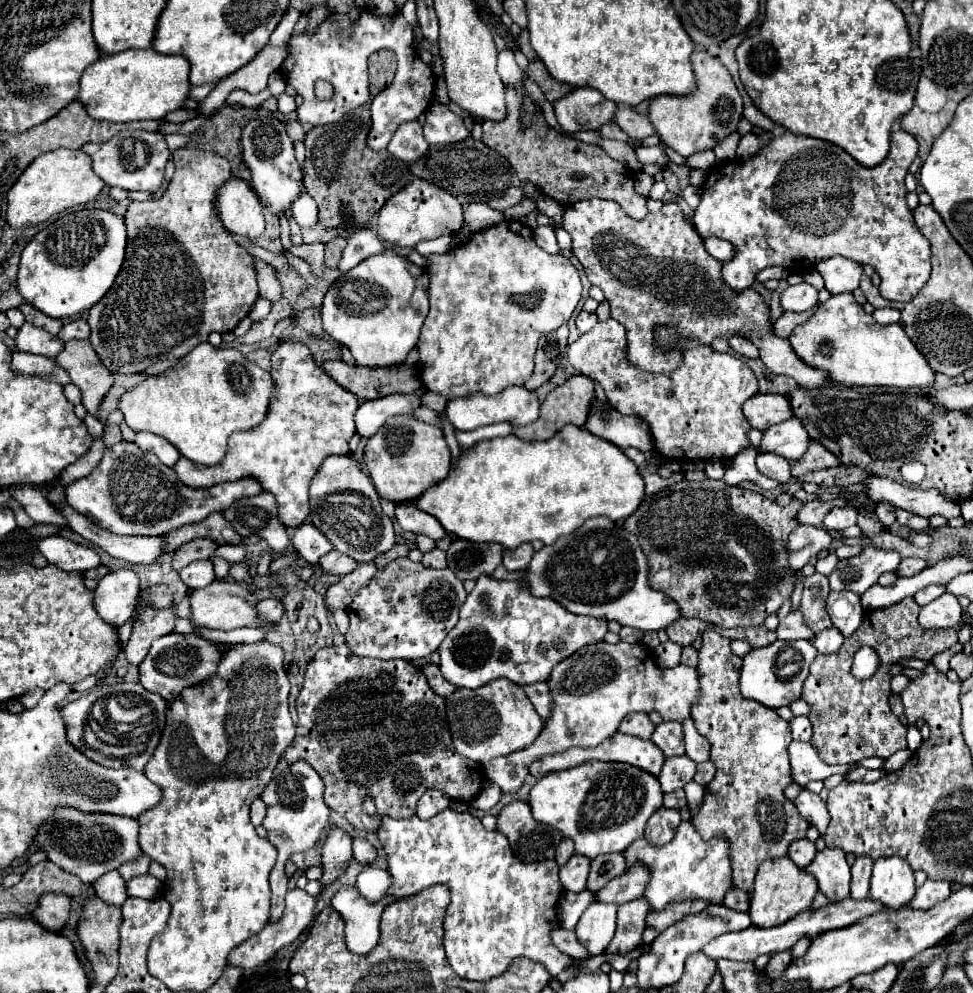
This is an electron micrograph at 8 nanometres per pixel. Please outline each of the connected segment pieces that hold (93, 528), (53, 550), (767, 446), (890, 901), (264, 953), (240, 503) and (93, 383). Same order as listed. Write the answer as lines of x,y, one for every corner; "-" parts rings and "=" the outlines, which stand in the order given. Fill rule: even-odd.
61,506
59,510
67,516
73,532
103,548
113,558
131,564
151,564
167,552
165,536
117,536
77,514
71,506
=
47,536
39,542
39,552
45,556
45,560
61,570
77,570
85,572
89,568
97,568
101,564
99,556
85,546
79,546
71,540
65,540
61,536
=
789,418
785,422
779,422
763,430
759,452
773,452
793,462
799,456
803,456
807,444
809,444
809,436
803,424
799,424
799,420
795,418
=
901,858
877,860
871,876
869,898
883,902
891,910
899,910
915,896
915,878
911,866
=
295,888
295,890
287,892
287,904
285,904
283,916
281,916
279,920
275,920
275,922
269,922
255,938
251,938
251,940
243,942
239,948
235,948
235,950
229,954
227,964
249,970
249,968
257,968
257,966
263,964
265,960
273,958
281,948
293,944
293,942
301,936
301,932
311,924
311,920
313,920
313,916
315,916
315,906
317,906
317,898
309,896
305,890
=
261,492
251,498
241,498
223,510
225,520
241,536
261,536
275,554
283,554
291,544
289,532
277,520
275,498
=
69,340
55,356
55,364
69,372
71,382
81,390
83,406
89,414
97,416
103,396
113,386
113,374
101,364
89,340

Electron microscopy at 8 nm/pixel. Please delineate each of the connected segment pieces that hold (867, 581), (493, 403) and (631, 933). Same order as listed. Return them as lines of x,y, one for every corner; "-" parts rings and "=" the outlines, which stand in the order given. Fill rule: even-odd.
865,548
861,554
841,560
829,576
831,590
853,590
863,594
869,590
881,574
893,572
901,562
899,552
885,548
=
507,386
503,392
495,396
485,396
481,392
475,392
467,398
455,398
447,402
447,416
453,422
453,426
461,432
465,430
475,430
479,426
495,424
495,422
511,422
515,426
527,426
539,418
539,396
537,390
527,390
525,386
=
645,898
631,900
627,904
619,906
617,912
617,932
605,952
611,954
629,954
641,940
641,934
647,926
647,914
651,912
651,906

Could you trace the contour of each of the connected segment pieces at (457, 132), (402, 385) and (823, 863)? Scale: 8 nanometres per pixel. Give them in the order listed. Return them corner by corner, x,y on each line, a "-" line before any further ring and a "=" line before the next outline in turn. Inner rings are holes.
433,102
427,108
423,134
429,144
453,144
453,142
465,140
469,136
469,130
463,118
453,114
445,104
=
343,360
325,362
323,368
327,374
337,380
343,388
353,392
357,398
375,400
389,396
391,392
411,394
419,388
419,372
407,364
393,368
367,368
367,366
349,366
=
839,848
817,852
815,860
805,870
817,878
819,892
823,892
829,902
841,902
849,896
851,870
845,860
845,852
839,852

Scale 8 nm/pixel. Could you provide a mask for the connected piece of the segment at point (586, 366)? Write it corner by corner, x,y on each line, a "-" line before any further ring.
609,318
605,322
597,322
593,330
589,330
579,340
569,344
567,358
575,370
579,370
581,374
593,378
595,382
603,386
605,396
619,412
637,414
647,422
651,430
653,448
663,458
677,460
677,462
729,460
743,446
749,444
747,440
749,424
741,412
741,406
745,400
749,400
751,396
759,392
757,378
751,372
751,368
747,368
739,358
727,352
717,352
709,344
701,344
699,340
679,342
679,352
681,352
681,364
667,374
651,374
651,372
639,370
627,360
627,336
625,336
623,324

